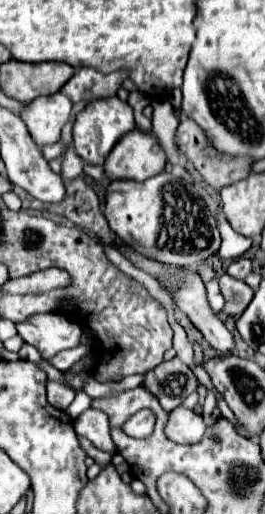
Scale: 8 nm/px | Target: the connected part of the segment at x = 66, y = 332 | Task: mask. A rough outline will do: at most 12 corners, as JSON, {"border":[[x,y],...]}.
{"border":[[61,312],[33,314],[17,324],[45,360],[75,348],[83,334]]}

